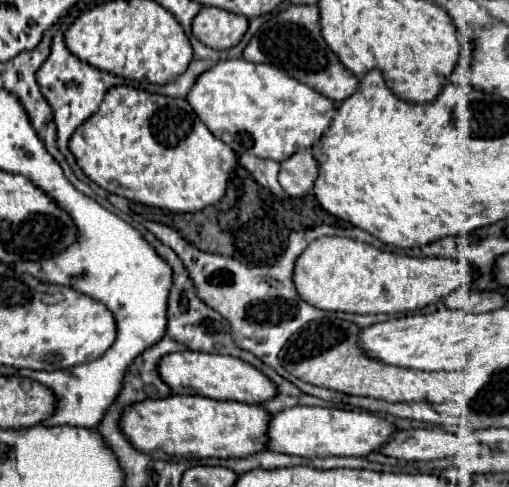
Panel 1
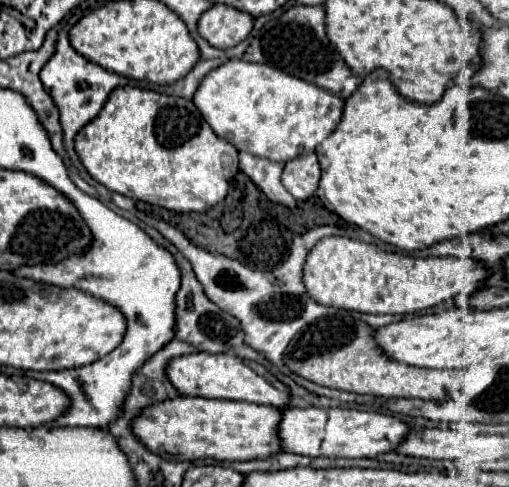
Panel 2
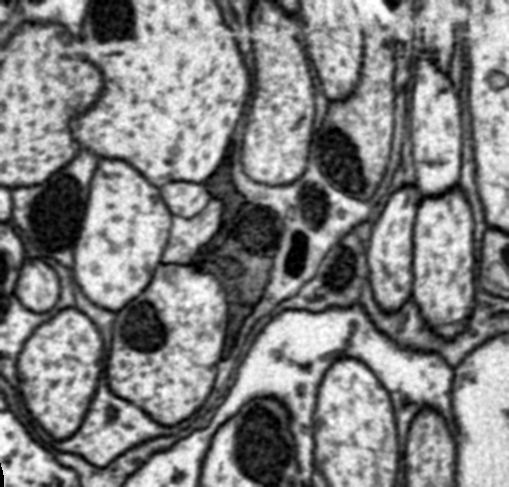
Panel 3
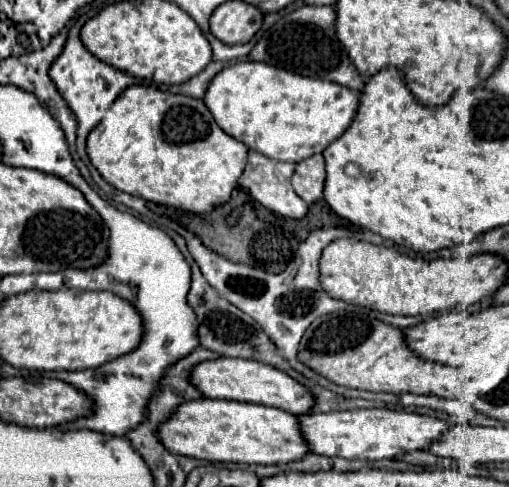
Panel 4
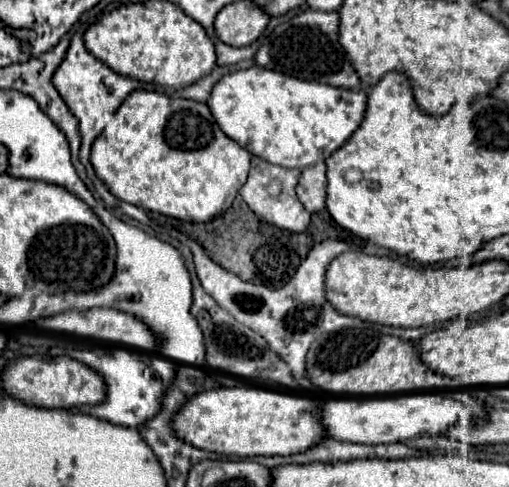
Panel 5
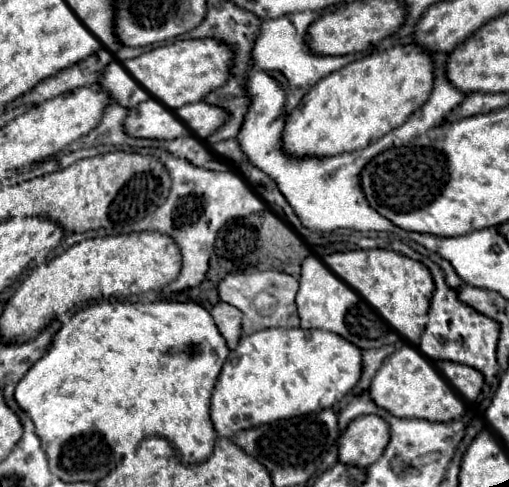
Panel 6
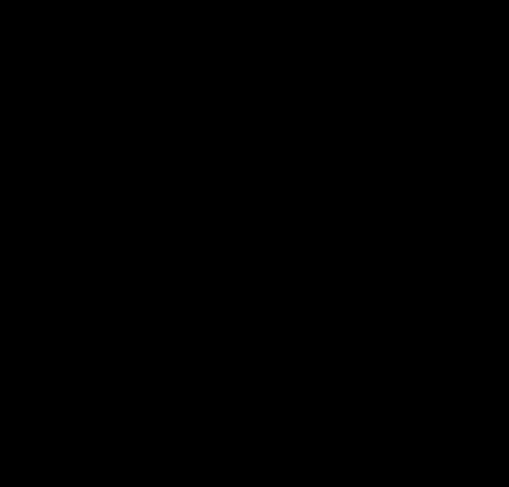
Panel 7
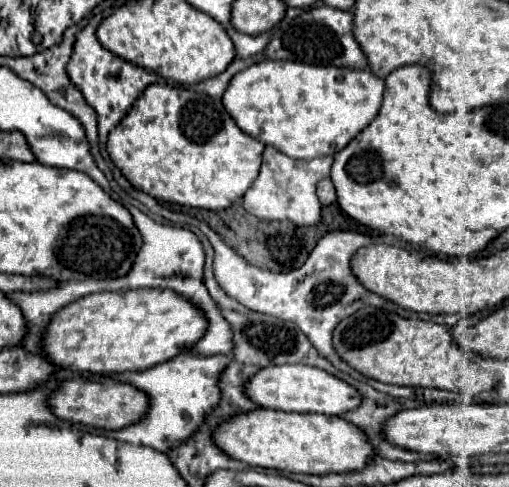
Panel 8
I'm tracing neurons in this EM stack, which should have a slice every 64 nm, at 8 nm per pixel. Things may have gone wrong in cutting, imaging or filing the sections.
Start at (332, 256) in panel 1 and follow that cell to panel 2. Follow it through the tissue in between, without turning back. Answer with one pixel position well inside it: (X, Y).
(342, 273)

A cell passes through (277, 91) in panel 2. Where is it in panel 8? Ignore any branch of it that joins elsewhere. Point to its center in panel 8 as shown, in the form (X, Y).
(306, 111)

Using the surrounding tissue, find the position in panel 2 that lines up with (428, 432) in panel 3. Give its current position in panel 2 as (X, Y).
(53, 402)

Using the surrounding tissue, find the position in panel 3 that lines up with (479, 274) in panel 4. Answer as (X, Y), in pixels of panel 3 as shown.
(267, 17)

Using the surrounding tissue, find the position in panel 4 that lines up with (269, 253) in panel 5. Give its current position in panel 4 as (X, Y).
(270, 240)

